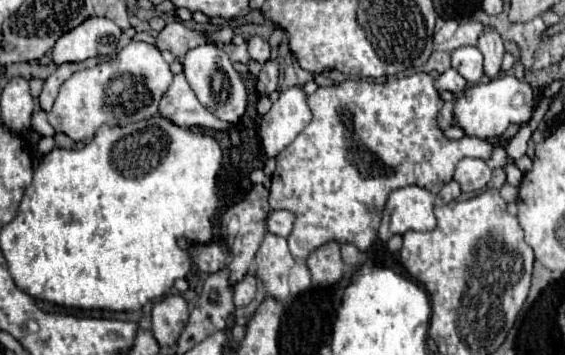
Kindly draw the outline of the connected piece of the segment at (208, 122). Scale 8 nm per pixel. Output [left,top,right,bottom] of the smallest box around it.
[160,72,232,132]

